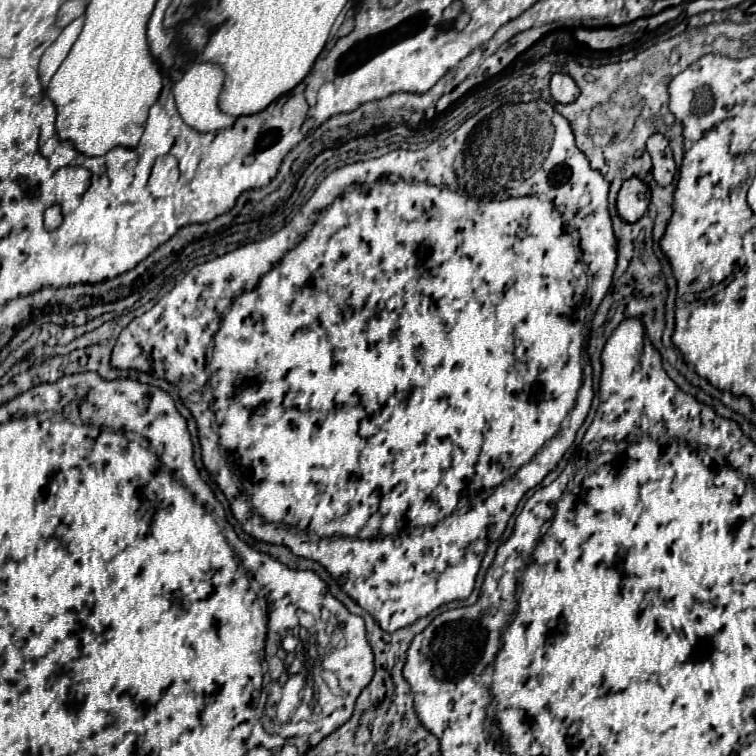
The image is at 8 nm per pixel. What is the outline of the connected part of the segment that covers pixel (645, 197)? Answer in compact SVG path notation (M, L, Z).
M629 178L623 182L619 196L617 196L617 212L625 222L639 220L649 206L651 190L639 178Z

